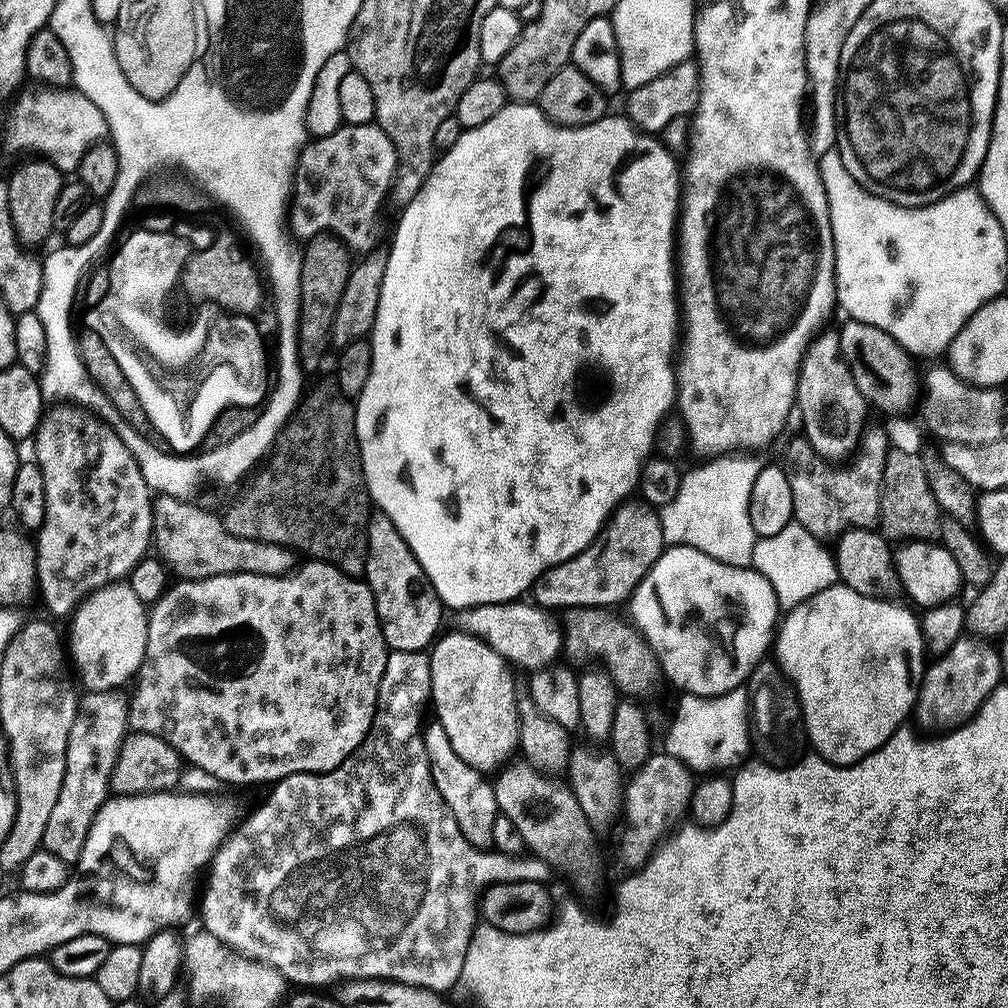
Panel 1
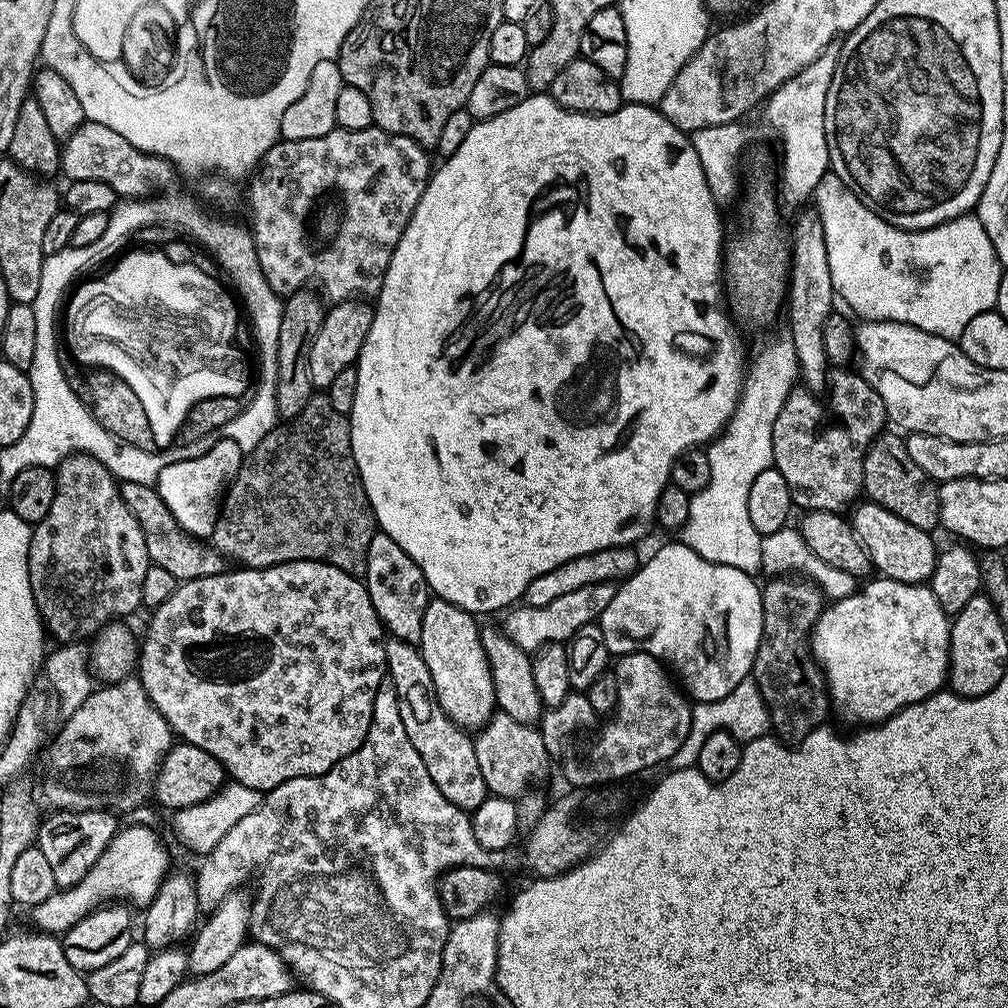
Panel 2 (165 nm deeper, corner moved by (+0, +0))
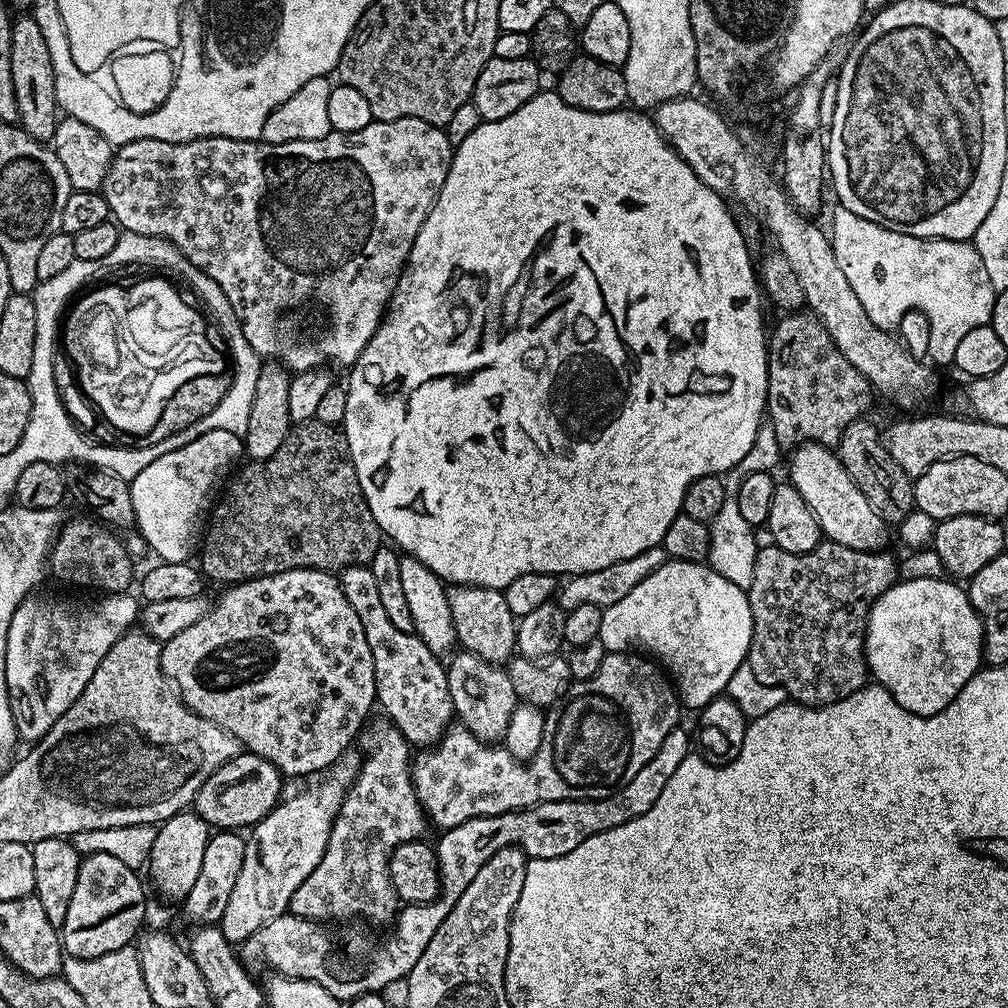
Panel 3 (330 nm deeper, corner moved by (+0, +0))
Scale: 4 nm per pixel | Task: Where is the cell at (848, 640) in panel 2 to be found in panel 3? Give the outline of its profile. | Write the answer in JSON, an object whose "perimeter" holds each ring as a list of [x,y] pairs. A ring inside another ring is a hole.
{"perimeter":[[[932,576],[901,579],[887,588],[868,611],[864,656],[868,660],[871,679],[881,684],[892,695],[894,702],[898,702],[898,706],[919,716],[933,716],[941,712],[982,667],[984,627],[980,615],[959,583],[943,579],[935,580]]]}

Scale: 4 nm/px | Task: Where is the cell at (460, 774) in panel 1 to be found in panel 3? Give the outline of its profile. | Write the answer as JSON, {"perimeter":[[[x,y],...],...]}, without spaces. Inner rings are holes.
{"perimeter":[[[355,564],[343,569],[338,579],[342,594],[346,594],[346,602],[354,606],[354,614],[358,614],[362,630],[366,630],[366,643],[374,658],[376,699],[379,707],[384,707],[385,714],[392,719],[389,721],[403,734],[409,745],[435,744],[454,720],[448,673],[441,657],[429,650],[426,642],[416,637],[415,632],[403,632],[398,630],[398,626],[394,626],[394,622],[390,622],[386,609],[382,607],[382,597],[378,594],[378,585],[371,567]]]}

